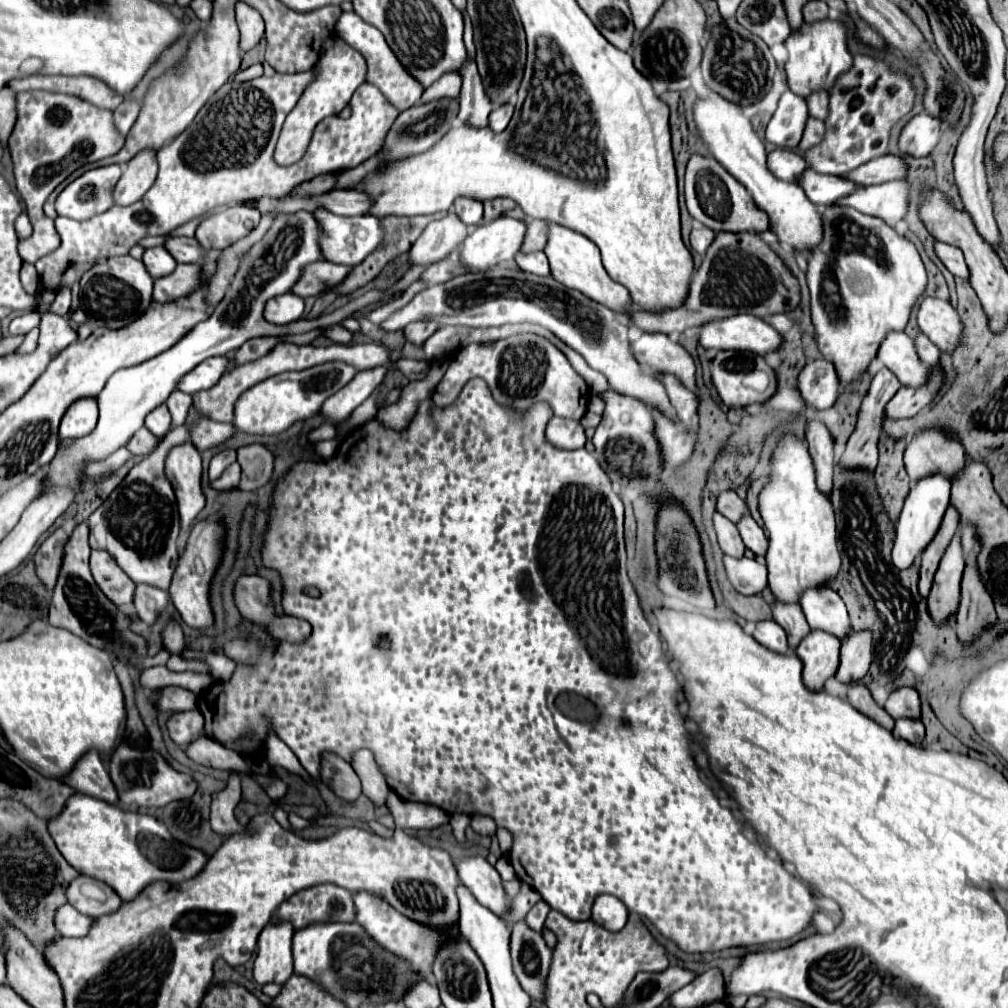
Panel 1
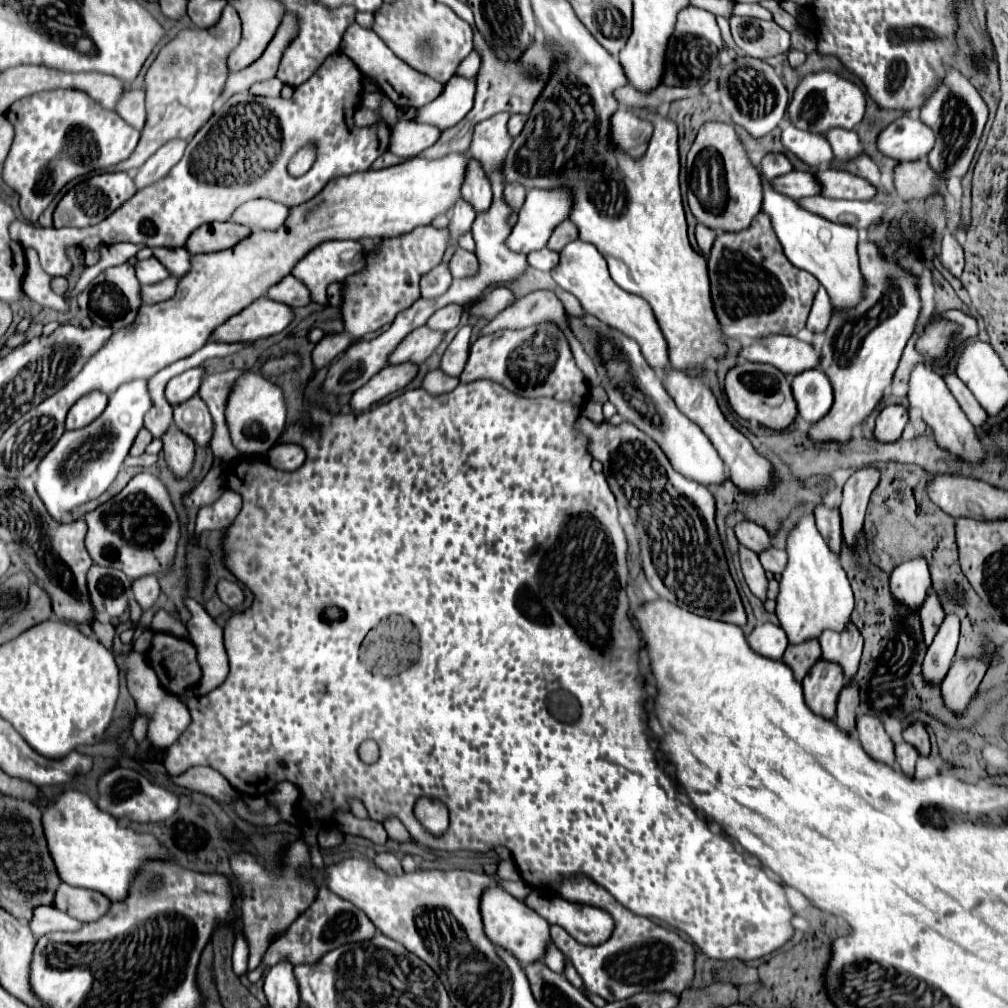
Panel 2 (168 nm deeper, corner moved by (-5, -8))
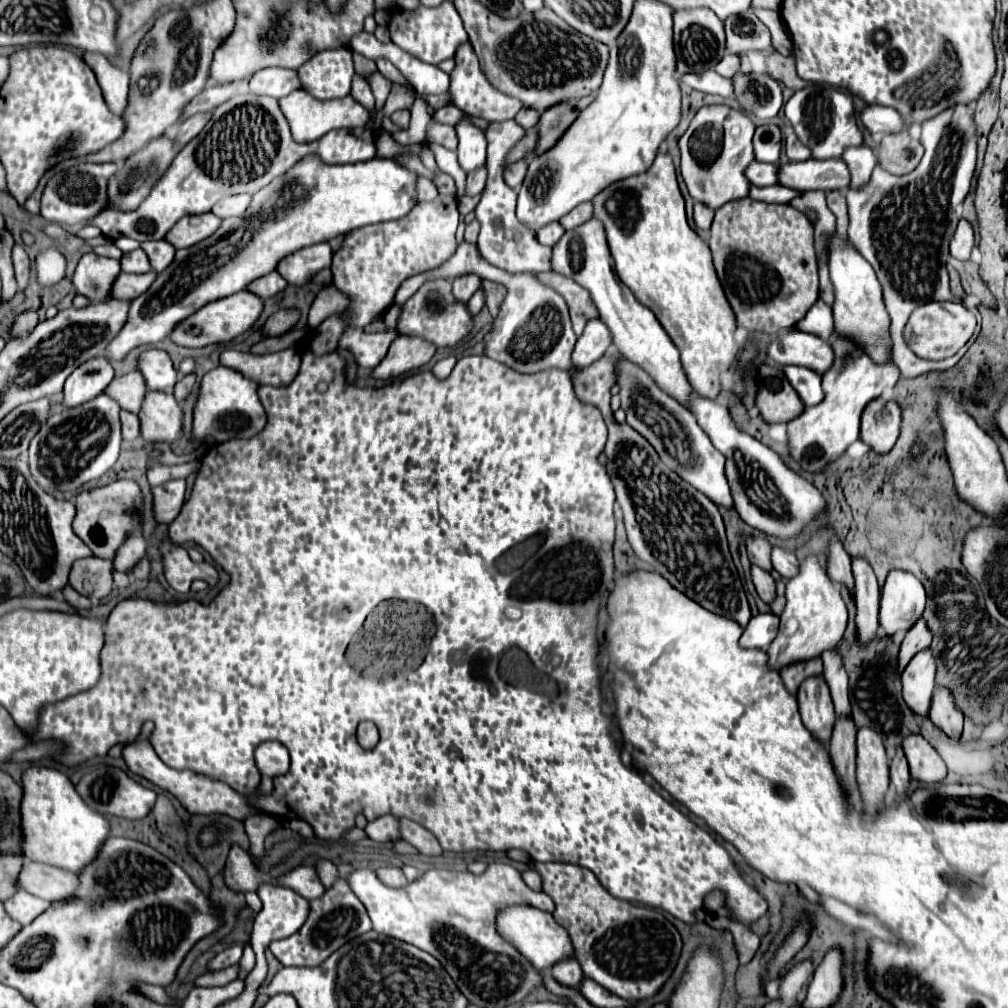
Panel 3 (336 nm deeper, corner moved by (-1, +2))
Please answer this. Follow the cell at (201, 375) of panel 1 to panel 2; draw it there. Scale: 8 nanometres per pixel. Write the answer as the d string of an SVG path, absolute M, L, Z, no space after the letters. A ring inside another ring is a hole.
M192 368L192 370L182 372L180 376L174 376L174 378L166 384L166 390L164 390L166 400L168 400L172 406L176 406L176 404L192 398L192 396L198 392L198 388L200 388L202 376L204 376L204 370L200 370L200 368Z

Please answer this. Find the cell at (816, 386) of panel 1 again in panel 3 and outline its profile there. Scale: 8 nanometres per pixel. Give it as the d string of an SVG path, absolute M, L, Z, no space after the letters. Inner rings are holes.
M784 366L784 372L792 384L792 388L802 398L804 406L816 406L824 398L822 376L804 366Z

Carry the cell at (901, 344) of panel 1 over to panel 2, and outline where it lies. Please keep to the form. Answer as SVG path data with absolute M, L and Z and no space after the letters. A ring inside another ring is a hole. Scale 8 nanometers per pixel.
M920 364L920 366L916 366L912 370L908 400L910 400L910 406L912 408L922 410L922 420L930 426L930 430L932 430L932 434L936 438L938 448L944 448L946 452L952 452L954 456L958 456L962 460L968 460L968 462L980 464L980 460L986 460L984 444L978 440L978 434L976 434L974 426L964 416L960 404L956 402L956 398L948 390L944 378L940 374L936 374L930 366Z

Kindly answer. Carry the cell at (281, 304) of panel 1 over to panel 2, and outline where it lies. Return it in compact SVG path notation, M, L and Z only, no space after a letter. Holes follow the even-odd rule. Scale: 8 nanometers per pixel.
M270 298L254 300L248 308L230 316L224 324L220 324L210 340L212 342L256 342L260 338L268 338L272 334L282 332L292 322L292 310L280 302Z

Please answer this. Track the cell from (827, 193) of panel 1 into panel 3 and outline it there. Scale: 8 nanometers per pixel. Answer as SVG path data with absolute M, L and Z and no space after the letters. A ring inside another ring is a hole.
M752 162L746 170L746 176L754 186L774 186L778 184L778 170L780 168L776 164Z

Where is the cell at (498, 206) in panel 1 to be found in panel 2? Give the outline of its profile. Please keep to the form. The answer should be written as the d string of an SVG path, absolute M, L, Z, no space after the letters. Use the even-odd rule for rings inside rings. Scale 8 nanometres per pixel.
M508 184L506 190L506 202L510 204L512 210L520 210L524 204L524 196L526 196L526 188L522 184Z

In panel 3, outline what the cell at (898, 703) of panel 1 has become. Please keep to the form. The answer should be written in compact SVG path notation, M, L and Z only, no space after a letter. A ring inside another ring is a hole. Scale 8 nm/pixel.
M908 734L902 742L910 774L920 782L940 782L946 776L946 766L930 742L920 734Z

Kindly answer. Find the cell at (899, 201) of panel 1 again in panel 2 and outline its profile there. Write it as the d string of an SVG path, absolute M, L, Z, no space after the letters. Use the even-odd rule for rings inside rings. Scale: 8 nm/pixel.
M810 196L804 200L796 200L796 204L812 214L824 216L826 220L852 226L860 234L866 232L872 224L876 224L876 216L882 216L884 212L884 204L876 200L858 202L858 200L832 200L824 196Z

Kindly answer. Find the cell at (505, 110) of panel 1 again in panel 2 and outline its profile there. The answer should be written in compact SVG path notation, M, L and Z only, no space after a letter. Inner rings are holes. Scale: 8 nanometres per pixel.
M524 114L510 116L510 122L508 122L508 132L510 132L512 136L518 136L518 134L522 132L522 128L524 128L526 120L528 120L528 116L524 116Z

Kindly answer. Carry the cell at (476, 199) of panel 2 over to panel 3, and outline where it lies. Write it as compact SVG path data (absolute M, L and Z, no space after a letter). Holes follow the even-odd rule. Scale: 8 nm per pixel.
M460 122L456 126L458 132L458 164L462 166L464 172L472 172L486 162L486 138L480 128Z

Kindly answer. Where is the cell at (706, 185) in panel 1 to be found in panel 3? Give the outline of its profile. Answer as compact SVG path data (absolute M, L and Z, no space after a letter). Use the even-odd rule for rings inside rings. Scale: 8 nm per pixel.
M712 104L696 112L688 130L680 138L680 170L694 202L702 202L704 206L716 210L750 194L752 184L748 182L744 170L750 166L750 162L754 162L752 136L754 124L740 110Z

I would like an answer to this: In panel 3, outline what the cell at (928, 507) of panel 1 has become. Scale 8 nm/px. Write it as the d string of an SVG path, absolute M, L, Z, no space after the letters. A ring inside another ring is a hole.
M890 570L882 588L880 628L884 634L898 634L914 626L922 616L926 592L922 582L904 570Z

